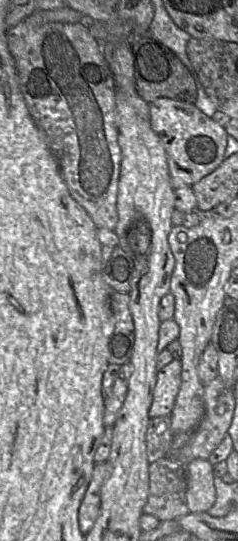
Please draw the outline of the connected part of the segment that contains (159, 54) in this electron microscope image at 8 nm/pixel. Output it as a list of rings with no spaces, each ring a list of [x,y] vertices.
[[[148,33],[136,38],[131,45],[134,57],[135,85],[140,97],[147,103],[158,98],[170,98],[194,103],[197,87],[194,77],[179,57],[160,41],[149,37]]]

